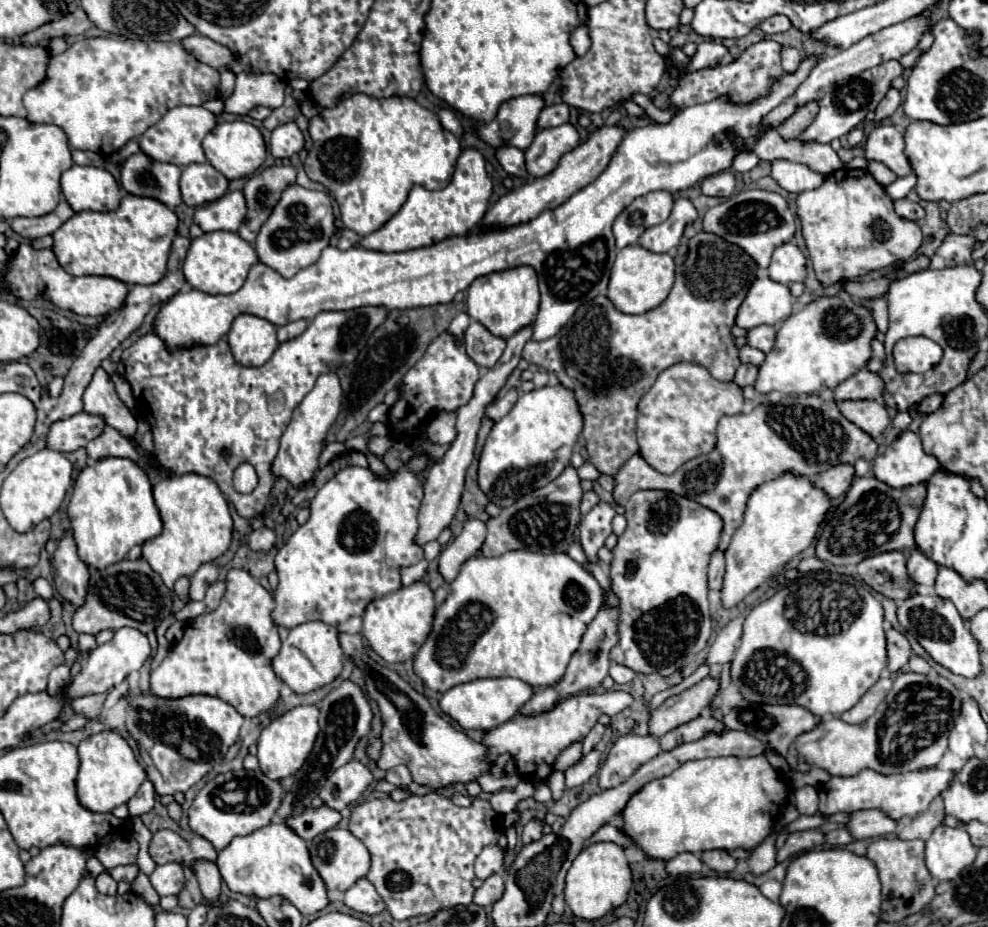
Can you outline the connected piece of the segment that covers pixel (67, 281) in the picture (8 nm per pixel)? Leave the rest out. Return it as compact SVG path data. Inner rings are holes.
M22 243L14 257L8 263L8 273L6 273L6 283L10 283L12 295L18 299L38 299L38 295L50 299L56 307L74 311L78 315L108 315L110 311L116 311L124 305L124 299L128 295L128 285L114 279L114 277L74 277L66 273L54 255L52 249L42 249L36 251L28 243Z

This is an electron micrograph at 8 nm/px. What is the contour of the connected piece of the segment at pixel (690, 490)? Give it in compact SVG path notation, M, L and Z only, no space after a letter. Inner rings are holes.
M784 395L778 403L758 405L750 413L726 415L718 423L716 447L706 455L686 461L672 475L662 475L638 453L632 455L614 475L612 497L618 505L624 505L630 495L640 489L664 489L688 497L716 511L724 519L722 541L718 545L718 549L724 551L744 519L742 509L750 493L758 485L786 471L814 477L834 465L854 465L860 457L872 461L878 455L878 443L852 421L848 421L836 407L836 401L824 401L818 395Z

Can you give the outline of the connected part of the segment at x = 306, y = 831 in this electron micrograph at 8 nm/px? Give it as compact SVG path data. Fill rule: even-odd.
M322 805L318 809L308 807L304 809L304 813L300 813L300 817L288 817L288 821L284 821L296 835L300 835L302 839L312 839L332 827L336 827L340 823L342 815L336 809L330 809L328 805Z

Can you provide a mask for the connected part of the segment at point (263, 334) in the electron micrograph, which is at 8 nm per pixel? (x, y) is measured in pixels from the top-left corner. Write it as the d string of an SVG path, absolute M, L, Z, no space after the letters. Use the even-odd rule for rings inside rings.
M238 315L228 333L228 345L240 365L260 367L278 347L276 327L254 315Z

